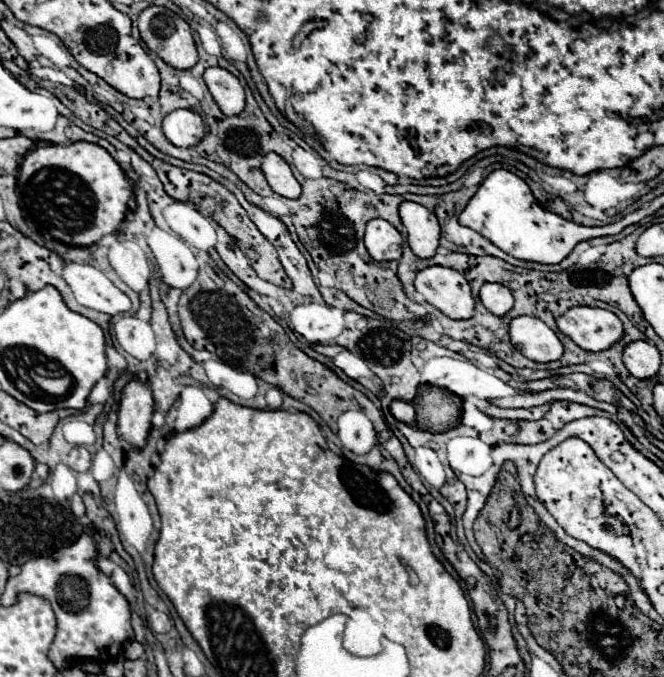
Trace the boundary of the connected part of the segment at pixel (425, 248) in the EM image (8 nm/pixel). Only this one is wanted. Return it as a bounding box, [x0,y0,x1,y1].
[399,202,441,258]

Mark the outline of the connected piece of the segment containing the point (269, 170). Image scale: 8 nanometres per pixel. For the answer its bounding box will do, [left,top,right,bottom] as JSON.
[261,152,301,198]

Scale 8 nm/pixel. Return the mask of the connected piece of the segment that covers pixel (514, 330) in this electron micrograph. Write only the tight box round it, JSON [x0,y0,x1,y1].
[509,316,563,362]

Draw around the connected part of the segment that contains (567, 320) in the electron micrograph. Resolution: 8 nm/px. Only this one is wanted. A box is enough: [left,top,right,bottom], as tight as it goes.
[557,306,625,352]

